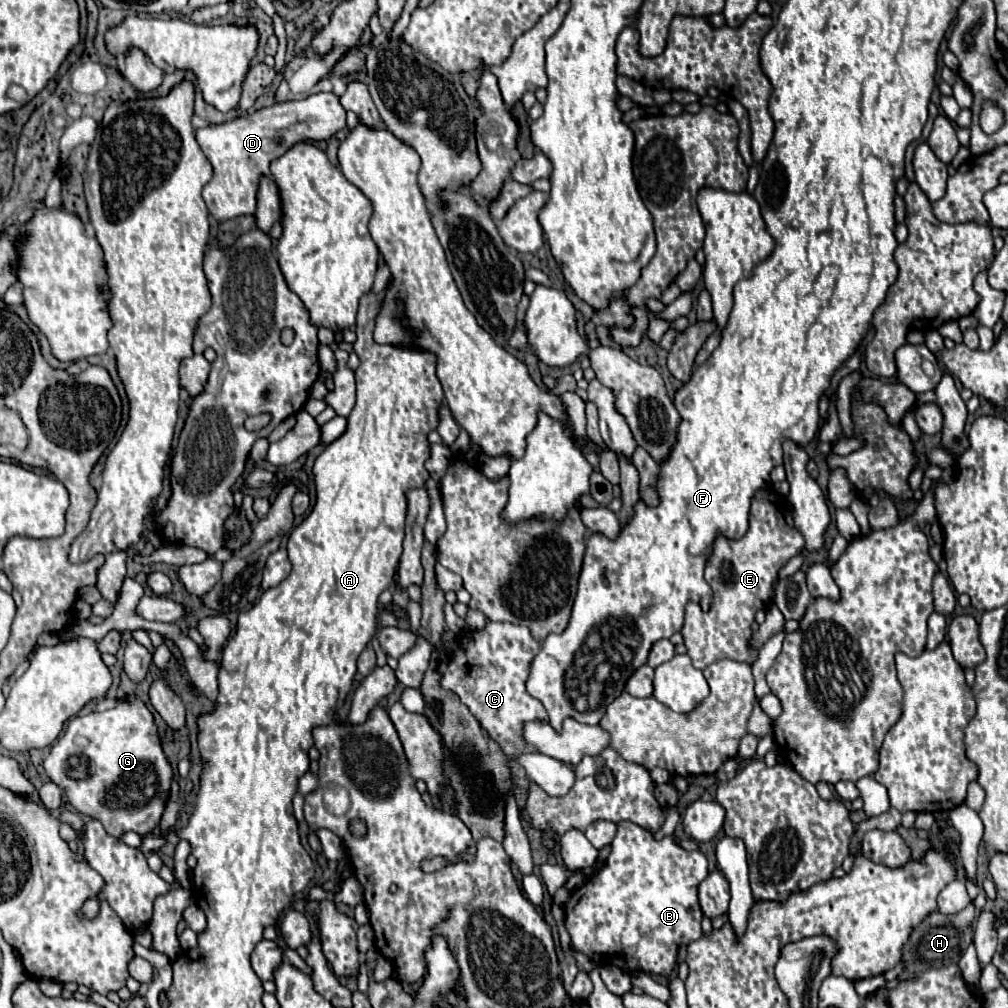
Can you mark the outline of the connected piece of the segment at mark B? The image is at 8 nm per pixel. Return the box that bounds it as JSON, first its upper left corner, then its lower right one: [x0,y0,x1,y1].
[564,821,708,975]

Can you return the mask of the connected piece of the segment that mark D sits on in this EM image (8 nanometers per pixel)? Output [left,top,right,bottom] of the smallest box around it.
[196,93,346,221]

